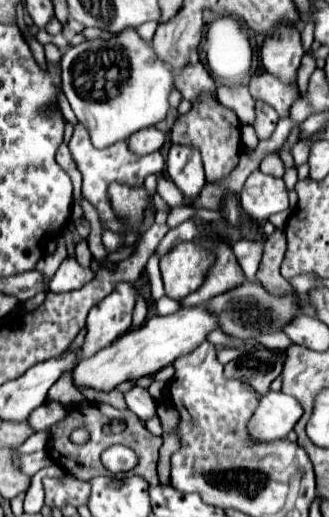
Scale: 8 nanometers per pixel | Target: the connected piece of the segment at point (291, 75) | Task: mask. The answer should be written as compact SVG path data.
M281 32L265 40L261 50L261 62L265 72L279 78L283 84L297 84L297 70L301 66L305 50L299 40L299 32Z

